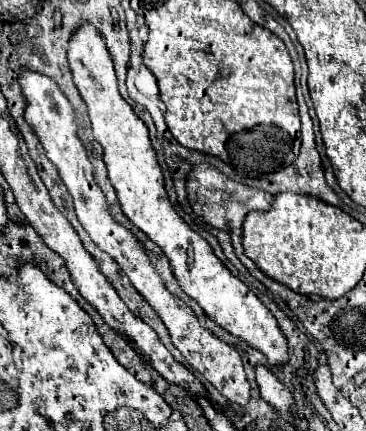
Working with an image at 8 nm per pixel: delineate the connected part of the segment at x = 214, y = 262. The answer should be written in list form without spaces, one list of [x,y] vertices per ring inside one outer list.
[[[84,24],[78,28],[78,32],[74,32],[68,48],[68,62],[74,74],[74,84],[88,104],[94,138],[104,148],[108,178],[116,190],[126,218],[162,248],[170,260],[172,274],[180,288],[200,304],[210,320],[214,320],[232,336],[244,340],[248,346],[260,350],[272,366],[284,366],[288,362],[288,342],[272,312],[242,280],[230,274],[230,270],[214,256],[210,244],[200,234],[196,234],[172,208],[164,190],[164,178],[156,162],[156,152],[148,138],[148,128],[134,114],[132,106],[120,96],[104,38],[92,24]]]

